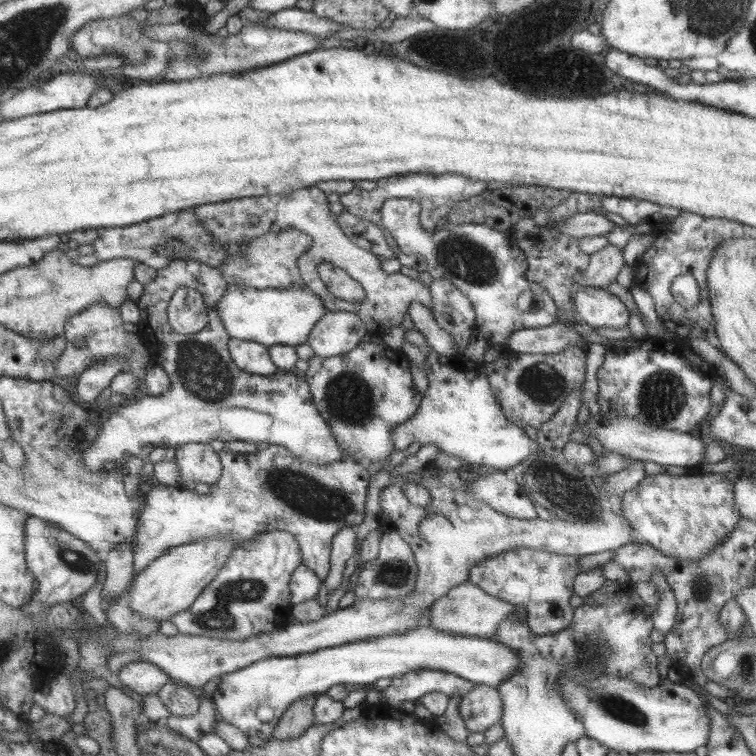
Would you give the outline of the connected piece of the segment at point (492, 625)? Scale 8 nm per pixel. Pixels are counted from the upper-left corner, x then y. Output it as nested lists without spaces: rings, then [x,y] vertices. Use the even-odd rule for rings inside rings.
[[[468,581],[452,588],[443,598],[436,600],[430,608],[432,616],[428,626],[444,632],[462,634],[463,636],[478,636],[484,639],[492,638],[499,625],[519,610],[518,605],[490,596],[482,588]]]

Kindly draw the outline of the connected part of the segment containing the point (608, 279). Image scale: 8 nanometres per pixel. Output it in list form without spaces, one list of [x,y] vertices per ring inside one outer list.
[[[608,244],[602,250],[590,255],[589,265],[586,267],[584,275],[572,287],[571,298],[574,298],[574,292],[578,292],[578,288],[607,289],[626,264],[622,252],[623,250],[615,245]]]

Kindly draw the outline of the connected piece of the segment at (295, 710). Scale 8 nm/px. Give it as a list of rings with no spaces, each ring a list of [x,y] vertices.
[[[318,694],[306,696],[306,698],[294,703],[275,730],[274,738],[290,740],[306,734],[318,723],[316,704],[318,704]]]

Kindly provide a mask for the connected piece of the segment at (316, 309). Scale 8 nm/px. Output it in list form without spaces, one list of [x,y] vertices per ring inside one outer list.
[[[304,283],[299,289],[266,290],[230,284],[228,294],[222,298],[217,309],[232,338],[256,341],[270,346],[306,344],[314,328],[329,311],[324,299],[308,283]]]

